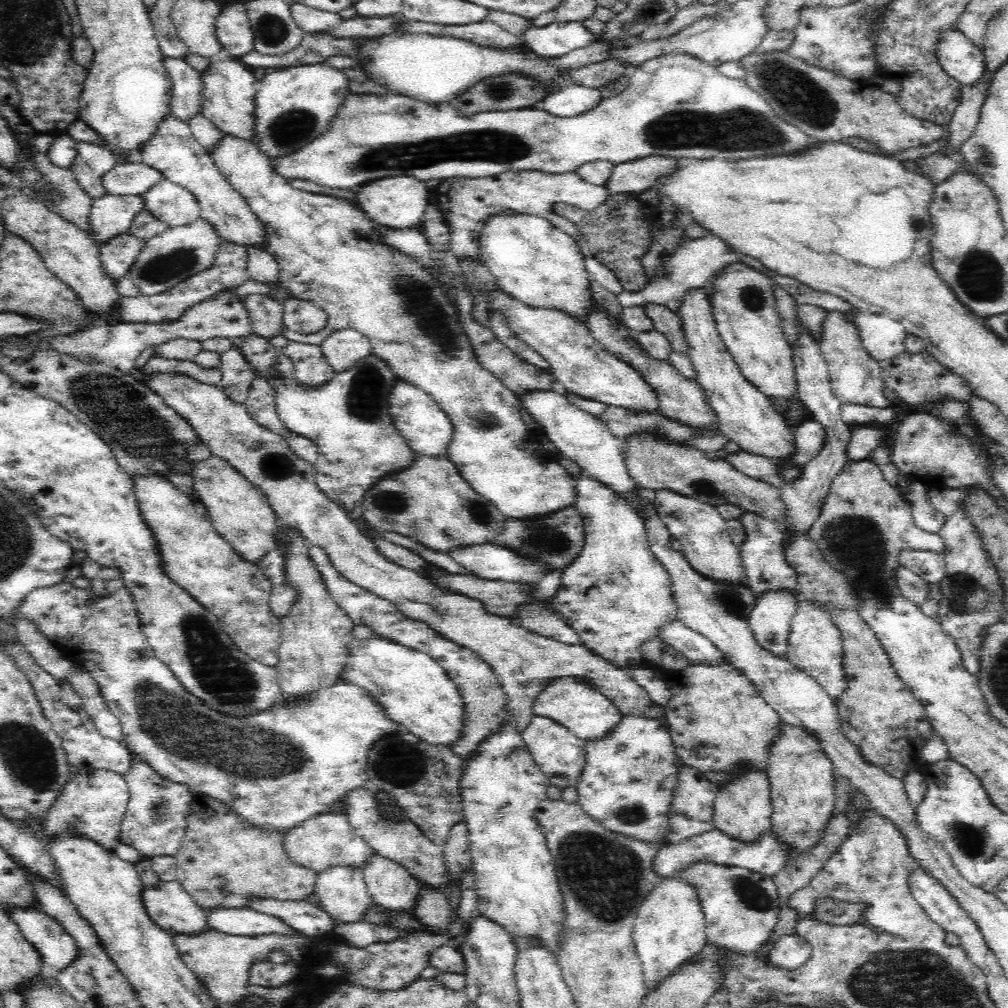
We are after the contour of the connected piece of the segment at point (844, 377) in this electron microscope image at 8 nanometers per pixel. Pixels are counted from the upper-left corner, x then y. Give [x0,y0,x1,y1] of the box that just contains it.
[820,311,892,410]

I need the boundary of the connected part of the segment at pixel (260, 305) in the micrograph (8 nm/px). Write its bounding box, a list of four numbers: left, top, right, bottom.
[244,294,283,338]

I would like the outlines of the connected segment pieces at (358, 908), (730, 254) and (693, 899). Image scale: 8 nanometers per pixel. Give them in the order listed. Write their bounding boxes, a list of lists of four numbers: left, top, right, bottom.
[[314,869,374,926],[617,233,754,314],[634,877,707,987]]

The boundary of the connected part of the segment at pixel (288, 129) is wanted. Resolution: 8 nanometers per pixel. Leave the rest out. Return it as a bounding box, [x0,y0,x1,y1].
[256,63,350,157]

